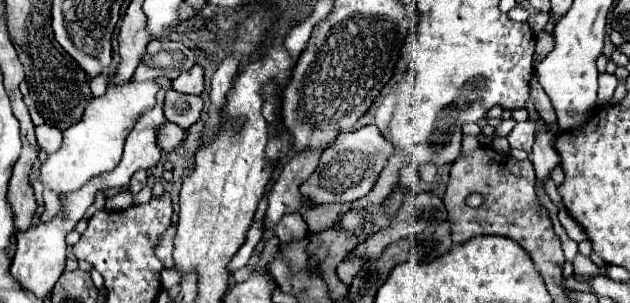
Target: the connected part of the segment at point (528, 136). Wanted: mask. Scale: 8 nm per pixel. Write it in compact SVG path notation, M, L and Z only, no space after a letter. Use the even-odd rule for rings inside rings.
M530 120L516 122L516 126L508 134L508 142L512 148L520 148L520 150L530 152L532 144L534 144L534 124Z

